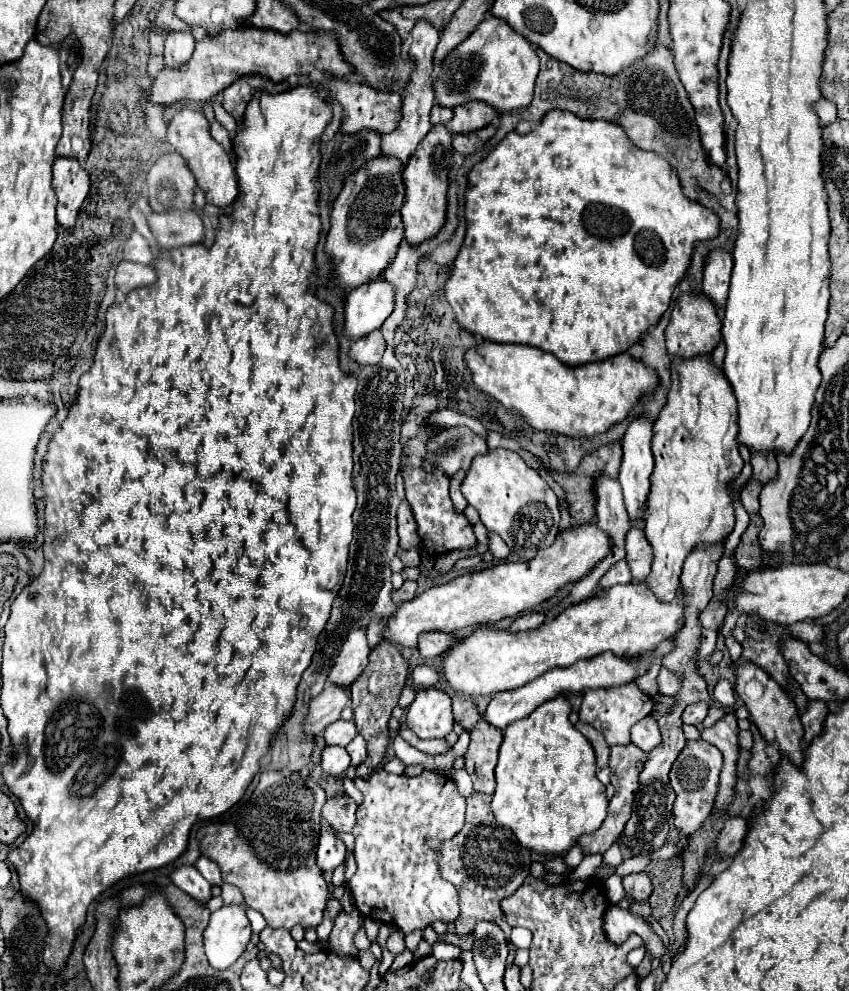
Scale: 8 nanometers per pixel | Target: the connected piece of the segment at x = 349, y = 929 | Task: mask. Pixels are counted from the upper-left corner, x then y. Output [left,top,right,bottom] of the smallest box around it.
[328,911,362,957]

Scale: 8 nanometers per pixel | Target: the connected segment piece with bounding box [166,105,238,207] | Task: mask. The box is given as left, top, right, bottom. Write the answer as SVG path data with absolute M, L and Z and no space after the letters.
M186 105L186 107L182 107L182 109L170 119L166 139L168 139L168 143L172 145L172 151L180 153L180 155L188 161L188 169L194 173L194 177L196 177L196 181L198 181L198 187L206 193L206 201L208 201L210 205L216 205L216 207L230 207L230 205L238 199L236 173L234 173L232 161L230 161L230 157L226 155L224 147L210 137L208 127L210 127L210 125L208 125L204 113L200 113L200 111L192 109L190 105Z

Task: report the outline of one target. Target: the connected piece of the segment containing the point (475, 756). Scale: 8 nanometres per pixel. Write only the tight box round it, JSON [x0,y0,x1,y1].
[464,719,502,793]

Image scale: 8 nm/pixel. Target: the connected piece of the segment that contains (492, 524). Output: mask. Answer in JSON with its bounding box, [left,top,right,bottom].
[462,449,560,561]

